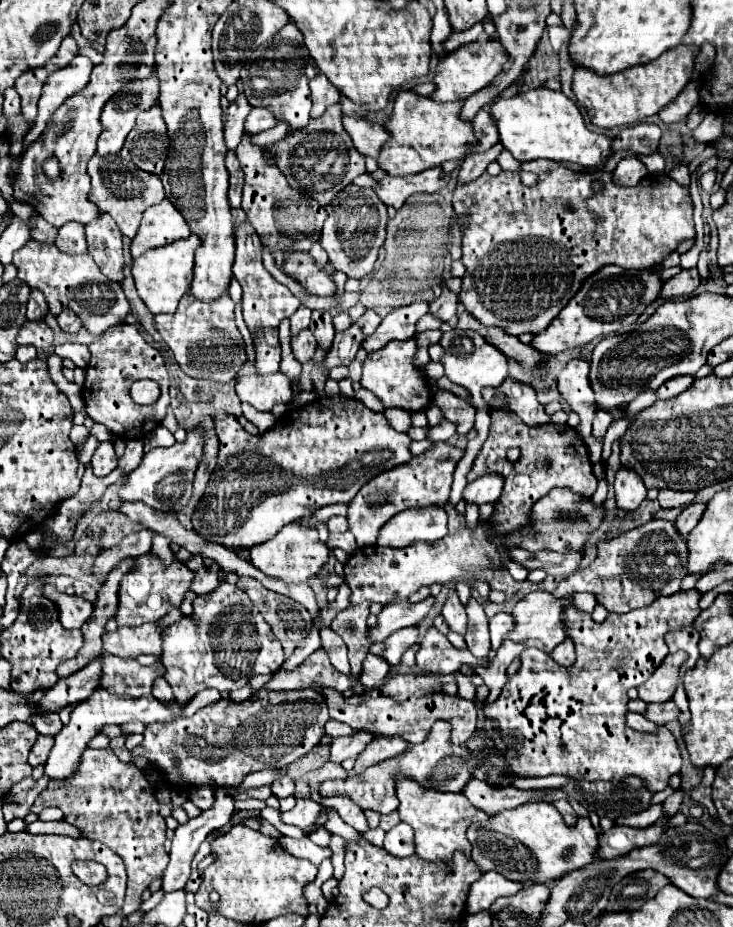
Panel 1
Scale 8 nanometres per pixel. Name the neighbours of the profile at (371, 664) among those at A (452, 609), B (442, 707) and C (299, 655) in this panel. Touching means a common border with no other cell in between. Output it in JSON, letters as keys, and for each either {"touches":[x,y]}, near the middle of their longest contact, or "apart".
{"A":"apart","B":{"touches":[379,685]},"C":"apart"}

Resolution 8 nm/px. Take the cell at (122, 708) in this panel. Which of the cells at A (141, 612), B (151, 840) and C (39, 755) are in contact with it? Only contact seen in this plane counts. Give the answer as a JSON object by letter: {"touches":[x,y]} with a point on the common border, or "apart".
{"A":"apart","B":{"touches":[73,773]},"C":{"touches":[50,750]}}

